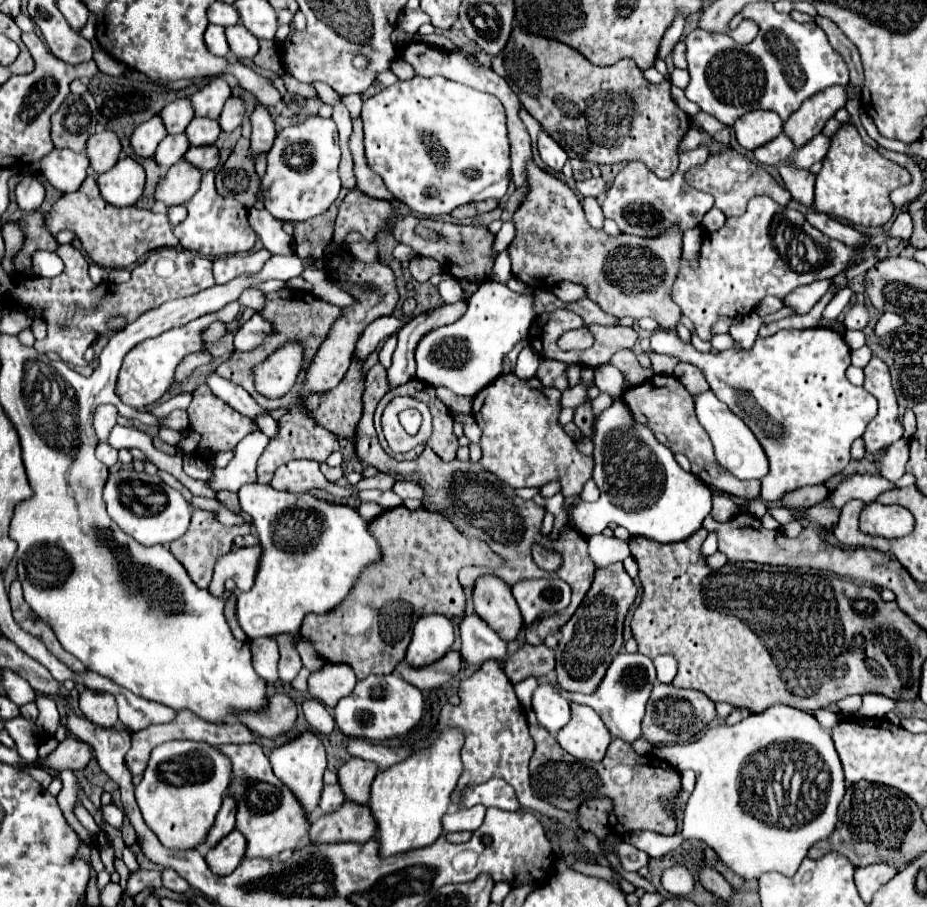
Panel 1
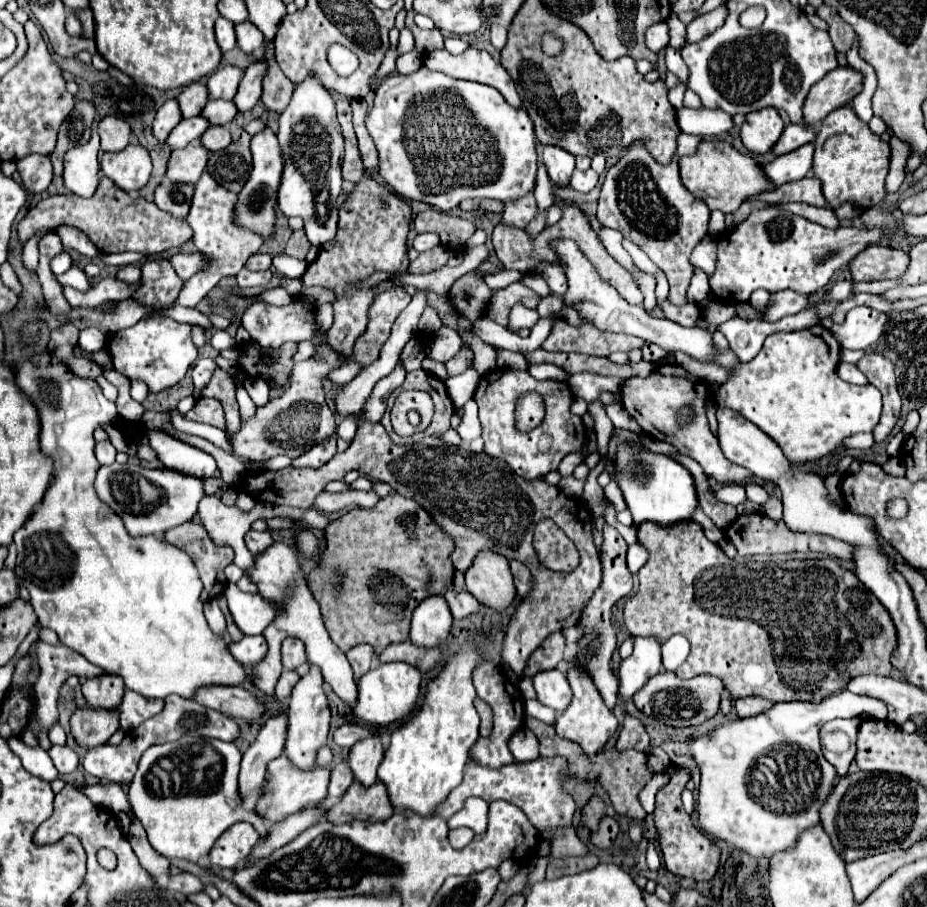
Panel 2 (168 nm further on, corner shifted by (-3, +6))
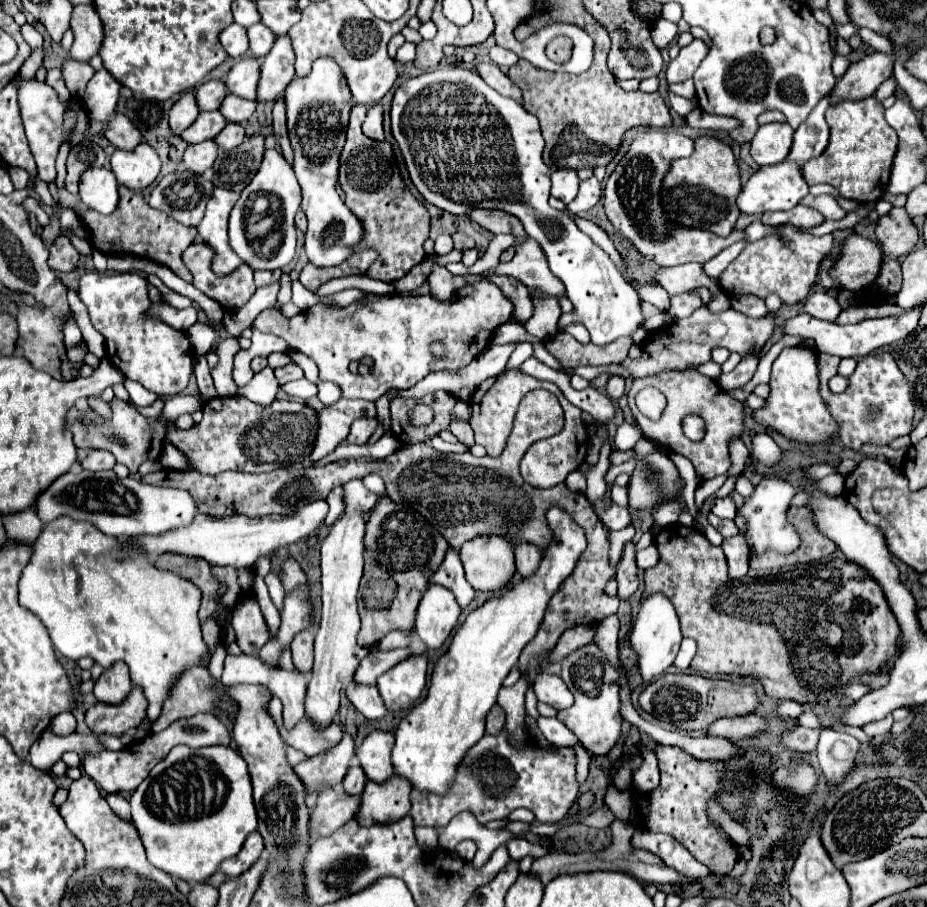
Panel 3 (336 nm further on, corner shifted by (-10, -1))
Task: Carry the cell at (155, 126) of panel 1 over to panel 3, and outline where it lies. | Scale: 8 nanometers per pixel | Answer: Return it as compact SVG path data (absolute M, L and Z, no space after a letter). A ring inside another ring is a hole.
M192 90L184 92L182 98L170 110L170 128L174 134L182 134L198 116L198 104Z

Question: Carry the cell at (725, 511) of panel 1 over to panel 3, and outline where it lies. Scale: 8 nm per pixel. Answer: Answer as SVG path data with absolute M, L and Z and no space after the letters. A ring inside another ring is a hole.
M708 514L708 524L710 526L714 526L724 538L730 538L730 536L736 536L740 530L738 530L738 526L734 524L734 520L722 520L722 518L718 518L718 516L714 516L714 514Z

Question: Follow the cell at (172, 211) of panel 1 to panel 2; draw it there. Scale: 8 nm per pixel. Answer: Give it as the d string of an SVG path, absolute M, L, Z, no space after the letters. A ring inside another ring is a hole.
M161 183L155 189L155 203L159 209L171 213L177 219L185 219L191 207L193 187L181 183Z

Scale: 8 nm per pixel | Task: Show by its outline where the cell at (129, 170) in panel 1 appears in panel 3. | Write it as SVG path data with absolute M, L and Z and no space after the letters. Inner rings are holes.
M140 142L132 152L116 150L110 162L118 184L136 192L148 188L160 174L160 158L146 142Z

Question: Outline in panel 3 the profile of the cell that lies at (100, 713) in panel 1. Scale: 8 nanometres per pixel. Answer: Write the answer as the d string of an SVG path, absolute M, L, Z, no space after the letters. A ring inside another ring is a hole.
M114 664L112 668L104 670L94 684L94 694L98 702L106 704L120 704L130 690L132 690L132 680L126 664Z

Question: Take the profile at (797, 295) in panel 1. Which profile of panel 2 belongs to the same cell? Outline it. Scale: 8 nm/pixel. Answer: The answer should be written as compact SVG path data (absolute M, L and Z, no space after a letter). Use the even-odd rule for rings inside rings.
M783 289L771 295L771 301L765 309L759 309L765 313L765 321L779 321L781 317L795 315L801 309L805 309L809 303L809 297L801 293L793 293L793 289Z

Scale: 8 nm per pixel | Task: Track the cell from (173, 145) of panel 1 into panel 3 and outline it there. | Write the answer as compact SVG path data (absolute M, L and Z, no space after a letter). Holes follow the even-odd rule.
M218 110L216 112L200 112L196 122L188 130L184 130L180 136L190 144L198 144L198 142L214 138L224 126L226 126L226 120L224 120L222 112L218 112Z

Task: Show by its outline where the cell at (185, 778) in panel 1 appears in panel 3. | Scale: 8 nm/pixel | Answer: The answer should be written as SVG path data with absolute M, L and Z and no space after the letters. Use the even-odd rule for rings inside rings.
M176 746L136 788L130 798L130 806L132 820L144 844L148 862L174 878L186 880L188 884L204 884L218 870L222 860L232 858L240 852L242 842L250 832L256 830L258 824L248 766L244 758L228 746Z

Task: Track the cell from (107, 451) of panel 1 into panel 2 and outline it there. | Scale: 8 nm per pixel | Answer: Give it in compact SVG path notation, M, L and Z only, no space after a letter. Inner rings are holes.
M101 441L95 445L95 455L101 465L111 465L115 461L115 447L111 445L111 441Z

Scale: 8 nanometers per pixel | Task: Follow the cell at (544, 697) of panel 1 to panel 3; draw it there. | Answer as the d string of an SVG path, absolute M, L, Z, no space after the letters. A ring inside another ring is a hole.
M538 672L538 676L534 678L534 684L532 684L532 690L540 702L546 702L546 704L554 706L556 710L570 708L574 702L572 692L562 682L562 678L556 674L550 674L550 672Z

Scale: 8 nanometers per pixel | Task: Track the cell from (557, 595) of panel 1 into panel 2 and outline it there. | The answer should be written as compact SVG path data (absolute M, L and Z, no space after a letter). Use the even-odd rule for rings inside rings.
M511 561L511 571L513 571L513 577L515 577L515 587L517 587L517 593L521 599L525 599L533 587L533 575L531 571L519 563L519 561Z

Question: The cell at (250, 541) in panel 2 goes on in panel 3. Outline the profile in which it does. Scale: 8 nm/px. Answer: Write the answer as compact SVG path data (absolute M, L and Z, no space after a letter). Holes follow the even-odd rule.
M290 556L290 558L286 560L286 564L284 564L284 568L282 568L282 572L280 572L280 580L282 580L286 592L294 592L298 586L306 586L306 584L308 584L308 582L306 582L306 574L302 572L300 564L298 564L292 556Z

